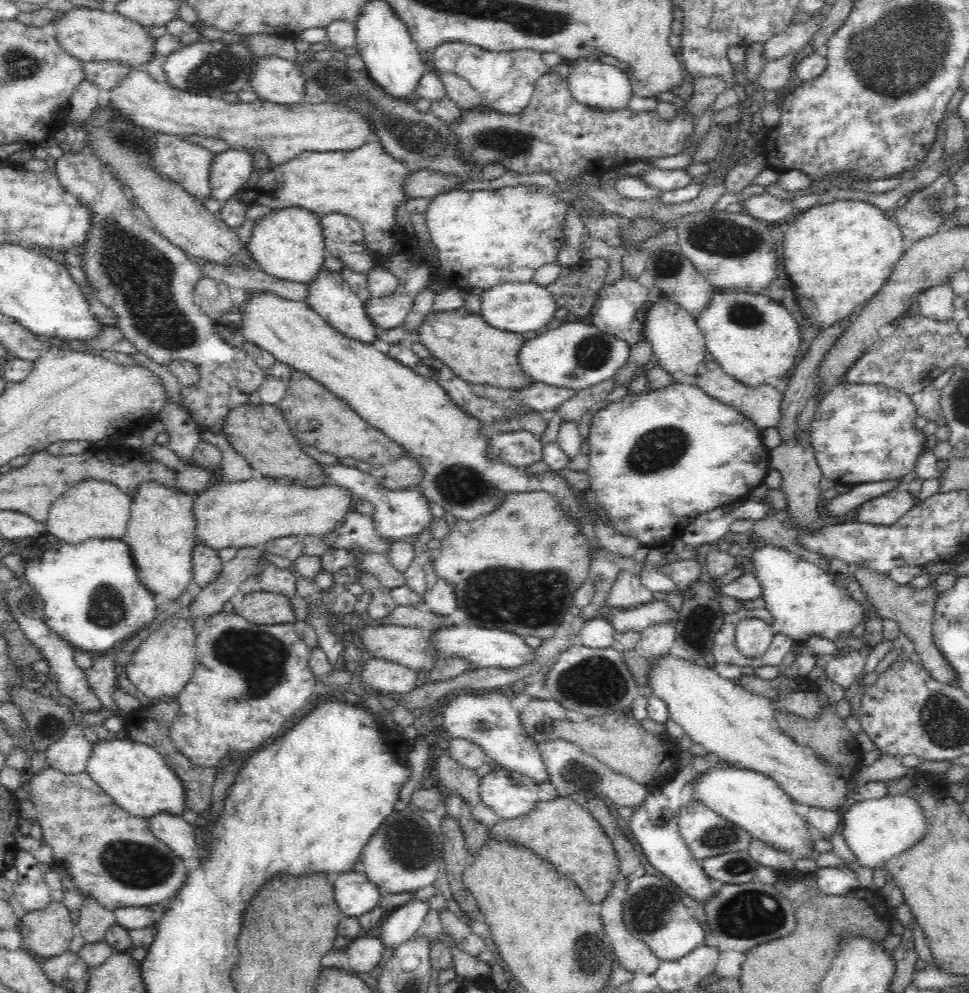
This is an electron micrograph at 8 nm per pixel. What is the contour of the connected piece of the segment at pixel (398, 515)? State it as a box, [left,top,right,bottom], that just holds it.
[324,464,435,540]

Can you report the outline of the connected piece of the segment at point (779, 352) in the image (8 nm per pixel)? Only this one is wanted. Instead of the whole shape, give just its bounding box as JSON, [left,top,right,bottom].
[696,289,802,387]

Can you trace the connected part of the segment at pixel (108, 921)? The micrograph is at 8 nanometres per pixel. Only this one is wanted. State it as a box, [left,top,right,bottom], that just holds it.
[75,892,115,944]

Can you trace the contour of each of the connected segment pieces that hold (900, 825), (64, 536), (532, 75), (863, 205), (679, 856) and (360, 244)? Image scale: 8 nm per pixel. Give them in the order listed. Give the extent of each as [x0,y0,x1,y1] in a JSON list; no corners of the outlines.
[[841,793,926,871],[45,479,130,544],[430,42,550,115],[784,200,906,329],[623,763,718,903],[320,213,377,273]]

